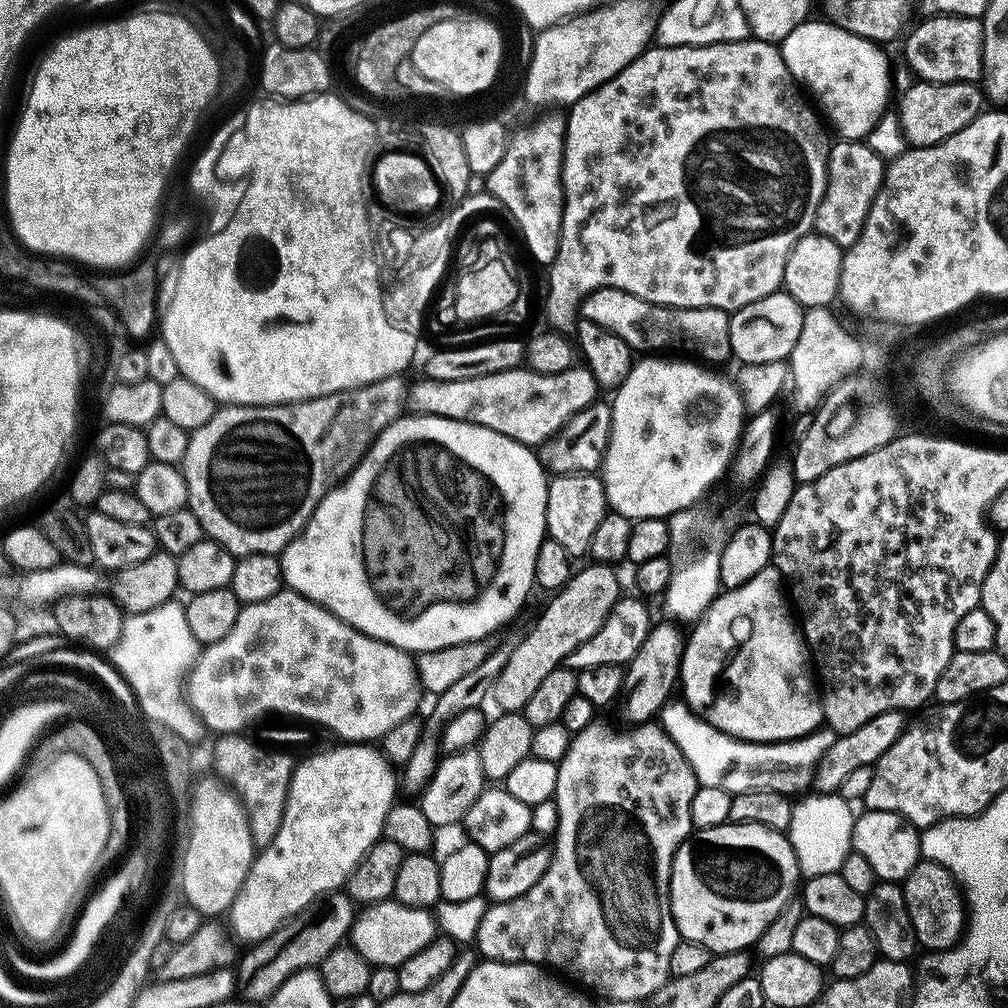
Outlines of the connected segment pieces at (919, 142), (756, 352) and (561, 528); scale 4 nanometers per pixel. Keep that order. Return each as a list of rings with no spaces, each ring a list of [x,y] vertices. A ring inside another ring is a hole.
[[[915,83],[905,90],[904,97],[900,100],[900,112],[898,111],[900,129],[904,131],[905,141],[914,148],[934,146],[950,138],[950,134],[958,134],[958,130],[974,122],[974,118],[980,115],[986,104],[985,93],[975,83]]]
[[[783,290],[758,298],[758,302],[750,302],[750,306],[742,306],[728,318],[732,356],[740,359],[741,365],[788,360],[794,350],[794,342],[798,342],[798,334],[802,334],[804,313],[802,305]]]
[[[583,472],[556,474],[548,482],[548,501],[546,502],[546,532],[551,540],[566,546],[573,558],[583,557],[590,546],[590,538],[594,538],[594,530],[598,530],[598,522],[602,522],[604,513],[609,511],[608,499],[604,493],[604,482],[599,475]]]

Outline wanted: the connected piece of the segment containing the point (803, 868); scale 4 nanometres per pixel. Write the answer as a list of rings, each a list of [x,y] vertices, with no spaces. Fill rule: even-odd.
[[[838,794],[811,795],[793,805],[788,831],[800,871],[805,877],[840,870],[842,862],[852,850],[852,832],[856,817],[855,811],[851,810],[851,803]]]

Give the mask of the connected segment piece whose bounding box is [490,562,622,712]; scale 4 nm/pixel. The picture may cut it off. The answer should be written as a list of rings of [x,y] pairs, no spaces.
[[[588,562],[581,572],[579,569],[568,579],[565,588],[549,599],[552,601],[541,612],[536,628],[517,641],[509,661],[502,666],[502,674],[498,674],[494,682],[490,696],[493,701],[496,699],[500,712],[523,712],[526,702],[530,702],[530,697],[545,680],[546,674],[561,667],[568,655],[586,642],[586,638],[602,630],[602,624],[622,598],[620,576],[616,571],[610,564]]]

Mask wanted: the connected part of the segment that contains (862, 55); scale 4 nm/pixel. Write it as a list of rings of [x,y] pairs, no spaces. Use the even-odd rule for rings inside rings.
[[[812,23],[800,24],[780,41],[778,47],[782,58],[790,74],[796,81],[802,82],[810,96],[812,91],[811,99],[818,105],[827,123],[836,124],[835,135],[846,140],[864,140],[880,123],[880,117],[887,109],[884,108],[888,104],[885,49],[873,41],[850,34],[835,23]]]

